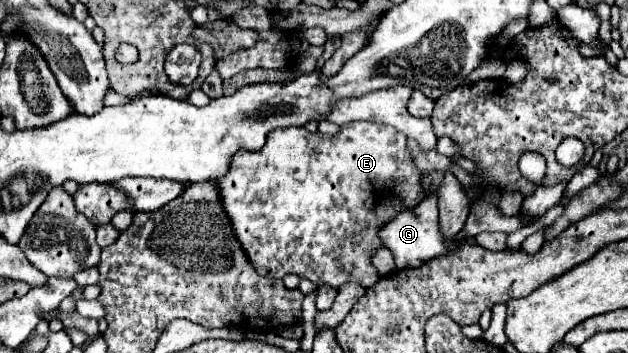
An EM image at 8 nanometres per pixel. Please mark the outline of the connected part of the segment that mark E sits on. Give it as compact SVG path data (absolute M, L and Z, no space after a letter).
M348 123L348 127L342 127L330 137L322 133L312 135L304 127L272 131L264 151L258 151L256 155L240 155L236 167L218 181L218 187L236 237L244 243L250 263L260 275L282 279L288 273L296 273L310 279L314 285L324 283L340 287L342 283L358 281L364 287L370 287L378 281L378 271L372 267L370 257L382 245L376 231L396 211L410 209L424 199L420 175L422 173L412 165L404 135L394 127Z

